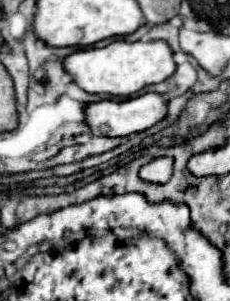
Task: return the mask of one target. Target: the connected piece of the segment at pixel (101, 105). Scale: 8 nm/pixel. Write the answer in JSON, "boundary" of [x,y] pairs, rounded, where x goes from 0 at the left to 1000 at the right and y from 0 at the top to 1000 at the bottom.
{"boundary":[[[626,309],[574,329],[539,329],[539,336],[487,336],[487,329],[443,329],[417,342],[383,342],[365,362],[365,409],[391,422],[391,435],[409,449],[443,449],[443,455],[539,455],[539,449],[574,449],[574,442],[609,442],[643,422],[661,422],[670,409],[687,409],[696,395],[713,395],[722,382],[722,336],[704,329],[704,316],[687,309]]]}

